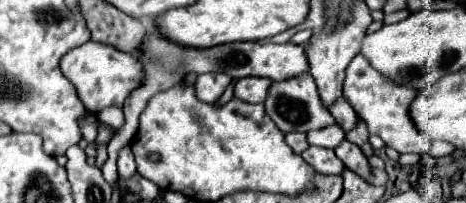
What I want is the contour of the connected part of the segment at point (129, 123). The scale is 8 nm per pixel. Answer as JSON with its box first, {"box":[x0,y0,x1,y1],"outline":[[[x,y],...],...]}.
{"box":[101,31,309,187],"outline":[[[155,31],[149,35],[149,41],[143,49],[143,55],[139,57],[139,61],[143,61],[143,67],[145,67],[145,81],[139,89],[135,89],[127,103],[125,103],[125,125],[121,127],[121,131],[117,131],[117,135],[109,141],[109,157],[105,161],[105,165],[101,167],[105,179],[115,187],[115,181],[117,181],[117,155],[119,151],[129,145],[135,137],[135,131],[137,131],[137,121],[139,121],[139,115],[141,111],[145,109],[147,101],[151,95],[155,95],[157,91],[163,91],[163,89],[169,89],[173,87],[175,83],[179,83],[189,71],[201,75],[201,73],[227,73],[231,77],[249,77],[249,75],[255,75],[255,77],[267,77],[267,79],[273,79],[273,81],[283,81],[283,79],[293,79],[293,77],[299,77],[299,75],[305,75],[309,71],[309,63],[307,63],[307,57],[305,57],[305,49],[301,45],[293,45],[293,43],[283,43],[283,45],[275,45],[275,43],[257,43],[257,41],[237,41],[237,43],[227,43],[227,45],[217,45],[217,47],[211,47],[211,49],[183,49],[183,47],[175,47],[173,43],[165,41],[161,35],[157,35]]]}

